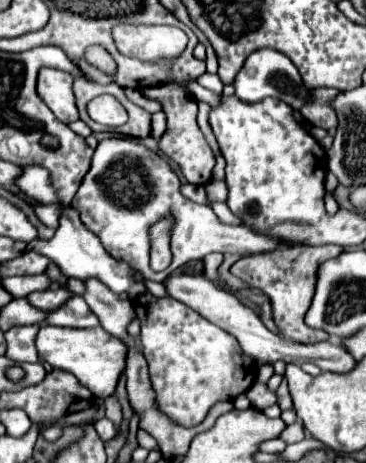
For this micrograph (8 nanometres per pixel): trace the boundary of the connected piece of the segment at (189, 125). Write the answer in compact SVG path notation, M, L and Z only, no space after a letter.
M166 81L162 85L154 85L154 87L147 87L142 89L142 93L148 99L156 99L162 103L162 111L168 117L168 131L160 137L160 151L172 159L174 163L178 163L184 179L192 185L206 185L212 177L212 169L214 169L214 155L202 135L202 131L198 129L196 123L197 117L197 101L192 99L188 91L178 85L176 81Z

